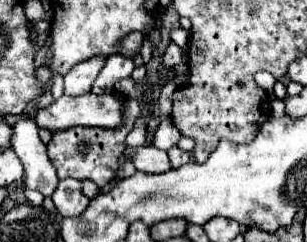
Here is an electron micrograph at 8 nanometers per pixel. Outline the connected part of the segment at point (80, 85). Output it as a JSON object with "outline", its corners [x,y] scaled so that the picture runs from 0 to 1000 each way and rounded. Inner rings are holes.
{"outline":[[[300,236],[261,269],[241,269],[215,310],[208,310],[208,393],[274,393],[293,384],[300,343],[313,335],[326,277],[339,277],[345,236]]]}

